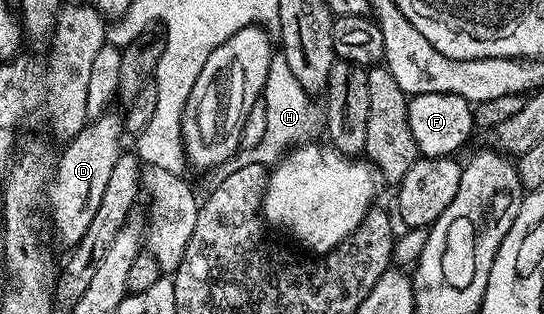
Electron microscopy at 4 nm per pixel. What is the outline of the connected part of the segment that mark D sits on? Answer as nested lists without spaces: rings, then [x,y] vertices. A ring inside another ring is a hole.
[[[106,112],[88,121],[82,132],[64,145],[67,147],[58,155],[55,177],[47,187],[45,206],[49,211],[49,222],[55,225],[60,240],[67,248],[74,248],[81,236],[89,232],[89,224],[93,224],[93,216],[97,216],[97,207],[101,205],[101,196],[105,196],[105,188],[109,185],[109,176],[117,165],[119,155],[124,153],[124,119],[113,113]]]

